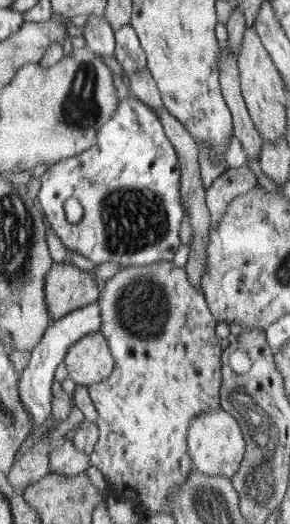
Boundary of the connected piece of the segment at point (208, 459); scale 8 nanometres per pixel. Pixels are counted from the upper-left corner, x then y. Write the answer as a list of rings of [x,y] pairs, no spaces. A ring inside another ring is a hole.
[[[214,410],[193,417],[188,432],[188,453],[192,461],[197,461],[197,471],[209,476],[222,476],[232,479],[244,459],[246,443],[237,420],[227,411]]]

